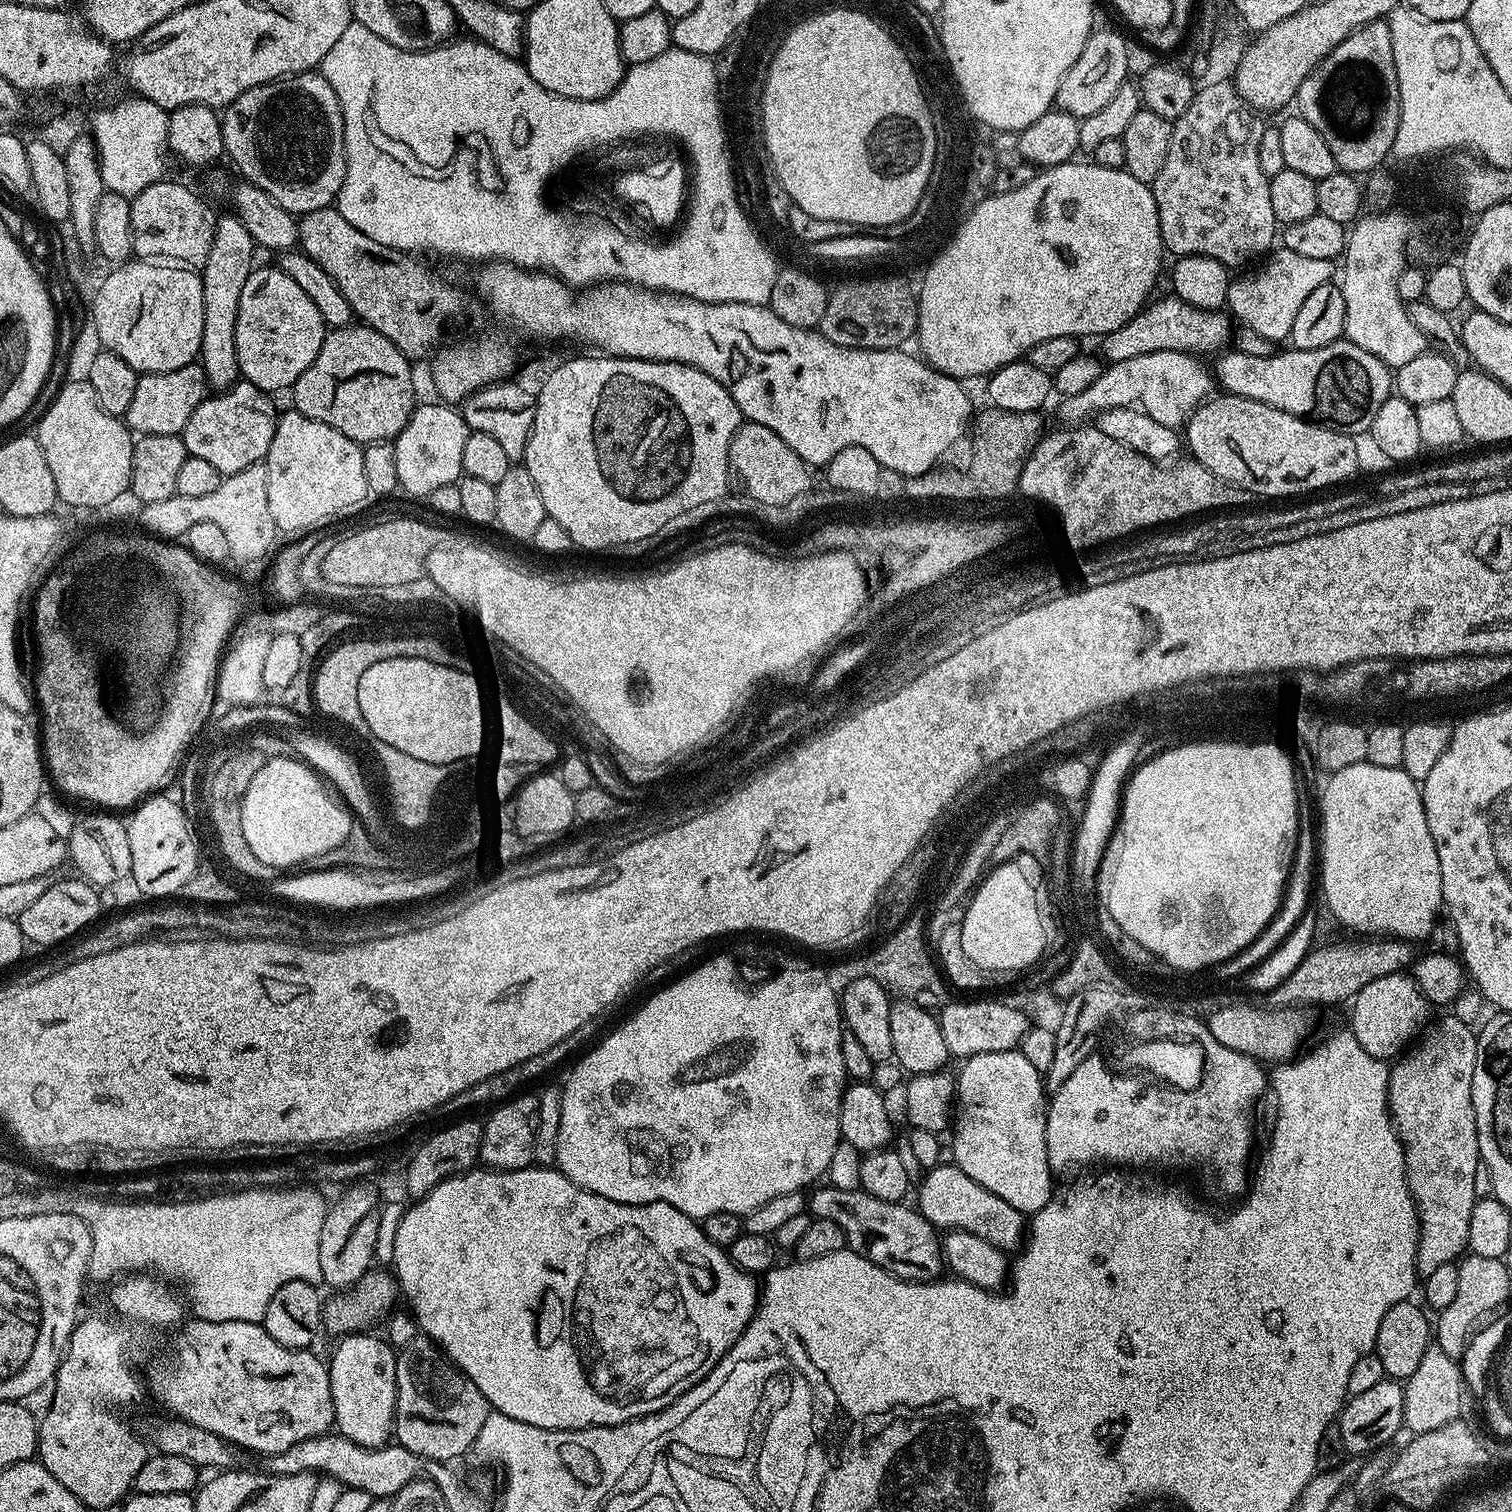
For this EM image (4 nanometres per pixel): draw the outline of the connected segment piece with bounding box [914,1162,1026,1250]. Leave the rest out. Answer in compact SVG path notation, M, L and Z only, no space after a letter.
M941 1162L935 1168L927 1169L923 1176L914 1204L937 1230L966 1230L978 1234L978 1238L990 1242L995 1248L1016 1250L1021 1247L1026 1236L1026 1220L1021 1212L1010 1206L1010 1202L1002 1202L998 1194L990 1194L986 1186L978 1186L970 1174L962 1174L952 1162Z

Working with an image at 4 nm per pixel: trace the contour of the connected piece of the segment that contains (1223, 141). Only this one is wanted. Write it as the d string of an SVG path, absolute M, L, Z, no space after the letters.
M1231 79L1216 80L1205 88L1195 89L1186 114L1173 123L1166 162L1162 162L1158 178L1150 185L1158 206L1162 242L1171 255L1173 252L1173 257L1218 258L1229 270L1240 270L1236 268L1251 260L1259 261L1277 243L1278 221L1270 202L1270 177L1262 174L1262 165L1258 162L1258 145L1266 127L1264 120L1261 113L1240 97Z

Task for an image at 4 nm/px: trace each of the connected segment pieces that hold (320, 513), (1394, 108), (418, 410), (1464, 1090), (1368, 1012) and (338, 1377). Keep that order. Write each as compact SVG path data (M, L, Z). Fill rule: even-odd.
M295 410L285 416L283 413L277 419L274 442L266 457L266 498L277 529L316 534L331 520L354 511L364 499L369 499L366 473L362 471L363 453L361 445L334 430L334 426L306 418Z
M1387 19L1375 20L1363 24L1354 30L1338 46L1334 46L1331 54L1322 60L1313 70L1306 82L1298 86L1298 94L1294 101L1295 111L1322 138L1326 138L1326 146L1330 146L1330 154L1334 154L1334 162L1341 172L1371 173L1384 159L1389 159L1394 138L1398 134L1400 121L1400 91L1398 90L1398 74L1394 66L1394 46Z
M417 403L406 426L394 441L394 463L398 466L399 491L408 496L427 498L442 486L457 483L462 476L462 449L470 431L463 411L456 412L451 403Z
M1448 1016L1445 1020L1438 1021L1432 1029L1430 1028L1391 1065L1388 1074L1388 1112L1392 1116L1392 1124L1396 1127L1400 1140L1404 1143L1404 1165L1408 1175L1408 1189L1416 1203L1416 1213L1420 1223L1420 1245L1416 1255L1416 1275L1420 1278L1434 1274L1434 1270L1438 1270L1438 1266L1443 1264L1456 1264L1468 1252L1470 1210L1474 1210L1478 1199L1478 1193L1476 1193L1476 1171L1481 1171L1482 1168L1480 1151L1478 1150L1478 1130L1476 1129L1476 1119L1474 1118L1474 1102L1472 1101L1474 1066L1478 1062L1477 1033L1474 1031L1474 1028L1472 1032L1471 1026L1466 1021L1459 1020L1456 1016Z
M1403 971L1374 979L1353 997L1350 1007L1350 1031L1368 1054L1383 1061L1397 1057L1419 1035L1430 1011L1428 1000L1420 993L1416 981Z
M357 1332L343 1337L327 1361L334 1402L335 1431L363 1448L383 1448L394 1432L396 1418L396 1354L387 1339Z

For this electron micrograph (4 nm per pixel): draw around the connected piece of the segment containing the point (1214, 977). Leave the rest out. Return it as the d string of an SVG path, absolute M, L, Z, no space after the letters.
M1306 810L1299 813L1299 834L1296 837L1295 854L1292 858L1291 870L1288 874L1288 882L1284 891L1284 898L1280 903L1280 909L1275 919L1270 921L1266 930L1262 932L1248 947L1244 947L1239 955L1232 956L1229 960L1224 960L1212 966L1207 973L1208 980L1212 984L1220 984L1223 980L1228 980L1234 976L1239 977L1242 971L1253 968L1261 960L1271 954L1279 944L1289 936L1291 931L1297 926L1303 914L1310 908L1310 890L1314 888L1316 878L1316 832L1314 829L1314 820L1311 814Z

